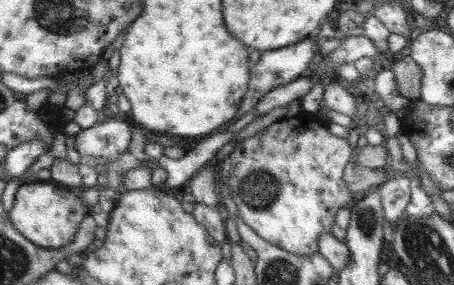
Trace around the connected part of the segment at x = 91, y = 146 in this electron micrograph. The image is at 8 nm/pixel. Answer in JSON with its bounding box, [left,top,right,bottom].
[75,116,131,162]

